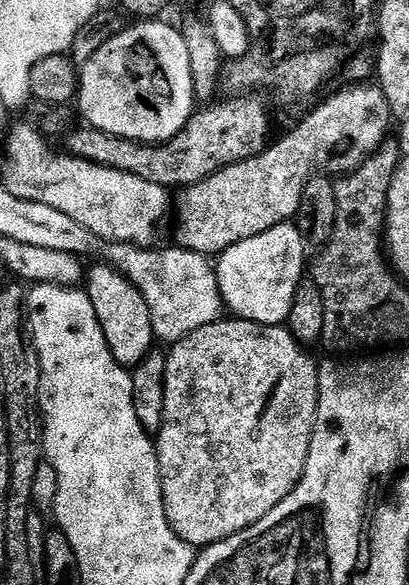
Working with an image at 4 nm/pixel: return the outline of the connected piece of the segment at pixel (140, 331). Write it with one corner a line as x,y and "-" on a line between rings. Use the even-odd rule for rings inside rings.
96,264
92,271
87,271
86,293
94,306
94,316
100,321
100,328
106,338
106,344
114,356
114,360
125,368
134,368
152,349
154,335
144,304
135,285
128,281
119,269
107,264

